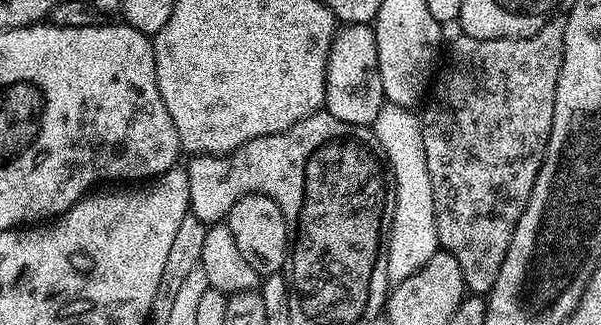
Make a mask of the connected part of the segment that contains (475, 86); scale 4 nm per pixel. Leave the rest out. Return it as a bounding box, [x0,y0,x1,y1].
[419,16,564,296]

